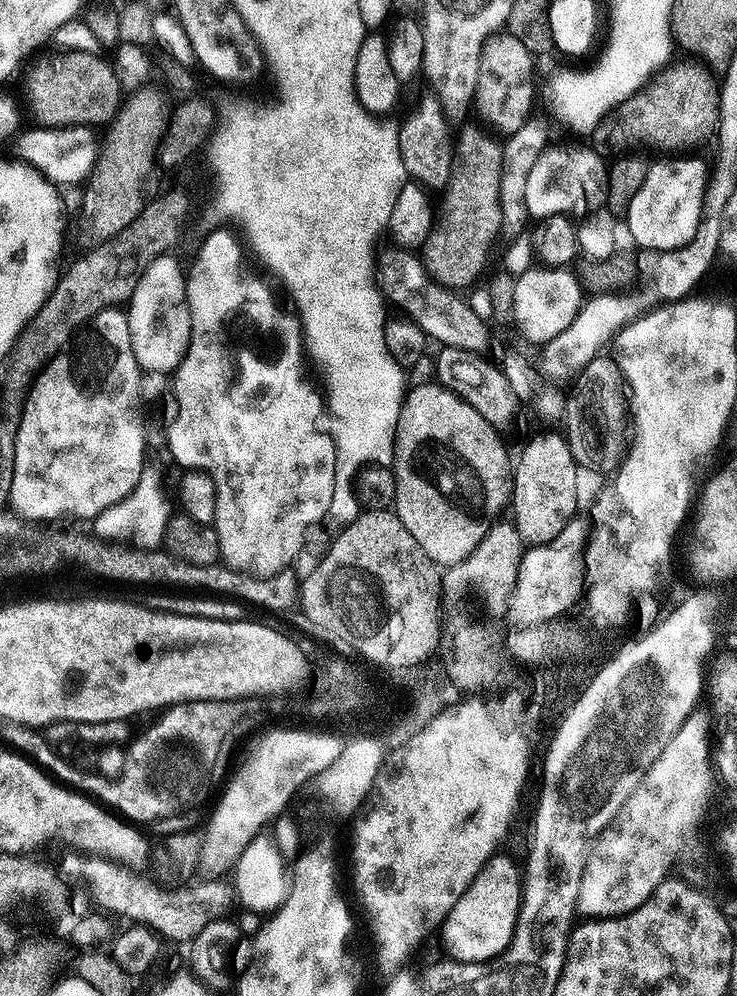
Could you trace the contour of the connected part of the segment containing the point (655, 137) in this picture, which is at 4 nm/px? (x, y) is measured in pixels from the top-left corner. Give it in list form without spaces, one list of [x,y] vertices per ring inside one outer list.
[[[686,58],[681,64],[669,63],[660,68],[632,95],[628,96],[615,109],[616,121],[612,124],[612,140],[624,148],[657,148],[660,154],[676,154],[681,150],[692,150],[695,144],[700,144],[708,135],[711,137],[717,131],[717,121],[720,118],[720,89],[713,69],[707,63]]]

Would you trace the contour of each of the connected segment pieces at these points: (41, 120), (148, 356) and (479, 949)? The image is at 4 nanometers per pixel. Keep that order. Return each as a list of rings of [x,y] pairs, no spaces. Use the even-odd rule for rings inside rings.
[[[65,51],[62,56],[39,53],[24,80],[24,98],[39,127],[107,125],[120,110],[122,93],[111,63],[103,55]]]
[[[165,254],[156,259],[152,259],[142,272],[138,280],[134,294],[126,306],[126,318],[129,324],[131,338],[131,347],[134,356],[141,368],[141,371],[152,374],[156,368],[167,368],[173,373],[185,356],[185,350],[189,346],[190,330],[190,310],[188,304],[188,295],[185,290],[187,275],[185,269],[181,268],[179,262],[172,257],[172,254]]]
[[[497,854],[481,863],[480,873],[473,876],[458,902],[452,904],[442,925],[444,948],[453,961],[482,964],[507,950],[519,916],[521,883],[521,869],[516,869],[510,857]]]

